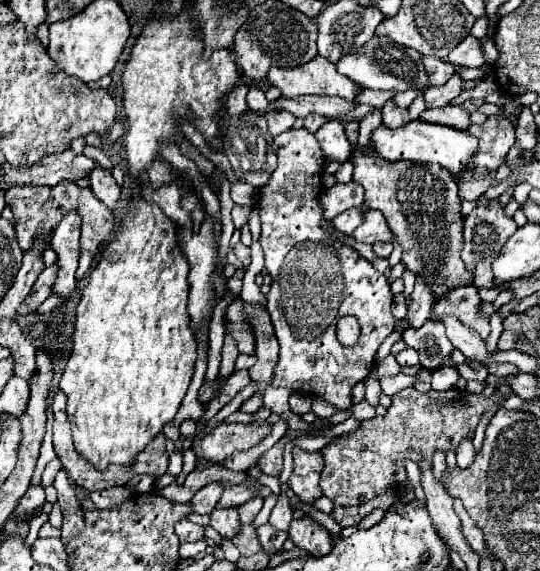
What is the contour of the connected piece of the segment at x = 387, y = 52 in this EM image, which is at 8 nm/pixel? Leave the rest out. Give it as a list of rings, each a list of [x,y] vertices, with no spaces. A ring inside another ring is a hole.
[[[379,36],[369,40],[369,44],[365,44],[365,48],[361,48],[359,52],[343,56],[337,64],[337,70],[341,74],[345,74],[347,78],[351,78],[355,84],[373,88],[373,90],[393,90],[399,94],[399,92],[407,92],[407,90],[429,88],[429,80],[427,80],[429,76],[425,72],[421,54],[413,48],[399,46],[393,40],[379,38]]]

